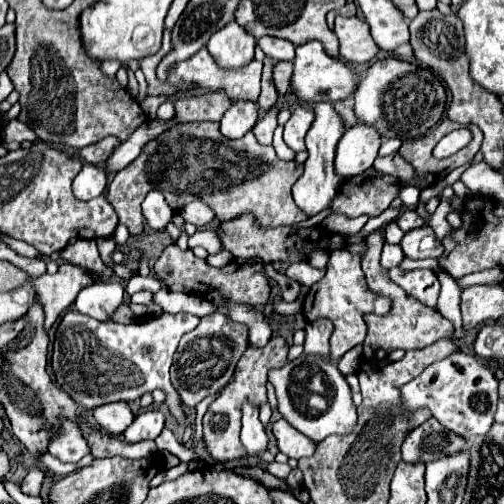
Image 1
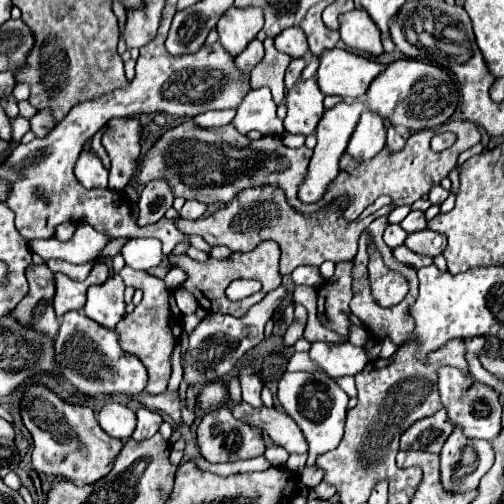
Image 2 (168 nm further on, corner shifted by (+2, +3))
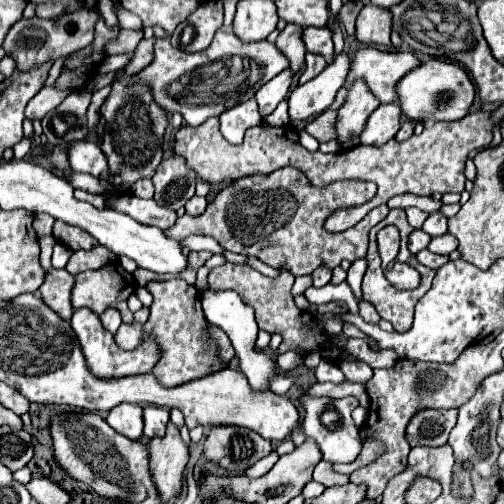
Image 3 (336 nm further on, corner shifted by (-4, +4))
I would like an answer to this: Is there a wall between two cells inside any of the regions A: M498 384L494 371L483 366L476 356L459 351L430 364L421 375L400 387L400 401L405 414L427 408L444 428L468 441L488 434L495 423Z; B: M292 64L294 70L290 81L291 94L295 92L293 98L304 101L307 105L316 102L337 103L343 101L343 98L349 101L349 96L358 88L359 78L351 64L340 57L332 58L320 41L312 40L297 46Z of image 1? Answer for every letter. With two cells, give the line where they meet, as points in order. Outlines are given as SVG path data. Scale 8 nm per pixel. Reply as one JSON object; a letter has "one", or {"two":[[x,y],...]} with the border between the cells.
{"A":"one","B":"one"}

